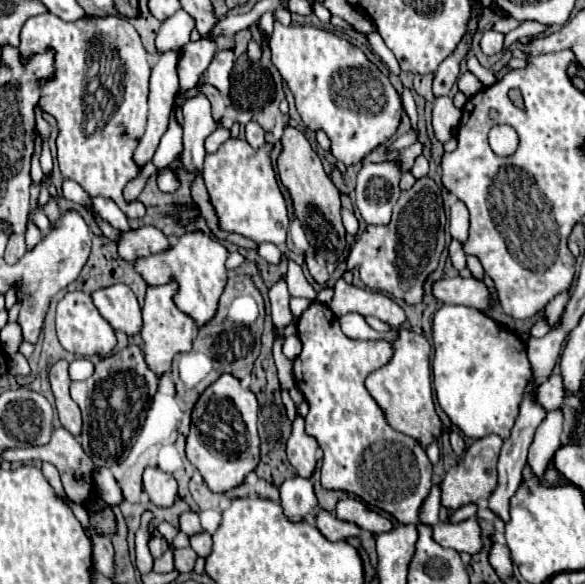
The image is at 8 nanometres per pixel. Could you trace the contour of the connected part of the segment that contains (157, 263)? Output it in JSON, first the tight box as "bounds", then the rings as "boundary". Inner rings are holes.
{"bounds":[135,230,229,326],"boundary":[[[201,230],[185,232],[169,252],[149,256],[145,260],[135,262],[135,270],[143,276],[143,280],[151,286],[155,284],[165,284],[169,278],[177,278],[179,282],[179,292],[175,294],[175,304],[179,310],[187,312],[193,316],[193,320],[201,326],[207,320],[213,318],[217,310],[217,300],[223,292],[223,286],[227,282],[225,278],[225,260],[229,252],[227,248],[213,236],[207,236]]]}

